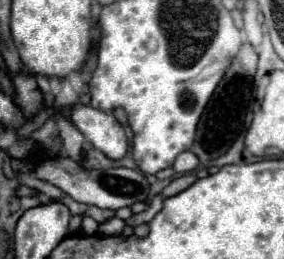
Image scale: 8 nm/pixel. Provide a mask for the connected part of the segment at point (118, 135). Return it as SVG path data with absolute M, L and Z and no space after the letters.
M76 104L70 118L72 124L84 134L84 138L110 160L120 160L128 154L128 138L112 112Z

